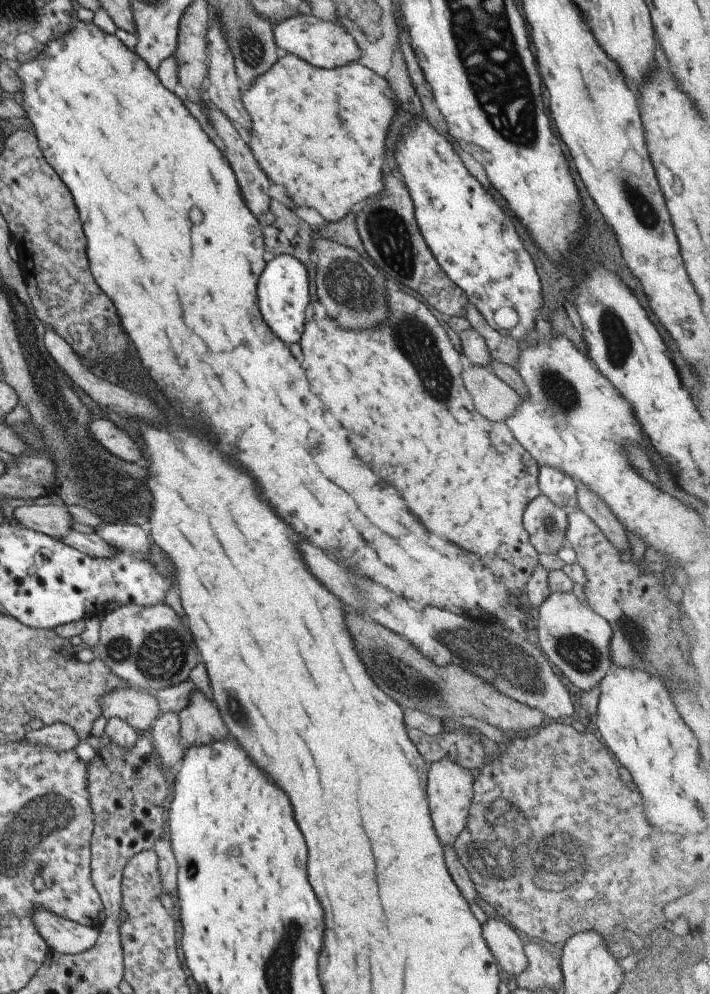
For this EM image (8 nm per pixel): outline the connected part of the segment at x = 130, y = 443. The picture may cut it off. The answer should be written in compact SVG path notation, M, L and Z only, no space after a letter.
M110 419L92 420L88 431L107 450L122 460L138 462L142 458L140 446Z

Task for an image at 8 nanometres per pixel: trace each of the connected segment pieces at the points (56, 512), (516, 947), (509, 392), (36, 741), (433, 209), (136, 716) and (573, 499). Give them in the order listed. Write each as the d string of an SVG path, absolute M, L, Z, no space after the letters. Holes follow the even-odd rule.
M34 503L15 509L13 516L23 527L59 541L74 530L72 528L74 520L66 505L61 507L39 506Z
M489 915L482 924L482 936L508 976L517 978L527 969L524 941L520 939L512 925Z
M465 363L462 371L476 408L491 421L505 421L519 407L521 396L488 367Z
M58 722L51 725L44 725L39 730L28 729L22 739L30 741L31 745L46 745L60 752L74 751L78 746L78 743L85 741L86 738L84 738L84 740L81 740L81 736L69 724Z
M418 120L415 124L416 126L412 126L412 130L398 144L396 160L398 160L400 172L406 180L406 186L412 194L415 219L428 248L448 278L466 293L469 302L478 309L478 312L494 330L497 330L502 336L512 336L520 343L520 340L528 335L531 338L535 337L537 335L534 328L536 312L544 304L542 284L540 284L534 260L522 246L522 242L512 226L512 220L504 214L504 210L484 190L480 182L466 170L460 156L446 139L442 138L428 122ZM508 308L515 310L516 316L518 316L518 323L512 329L500 326L496 320L498 312L504 316L506 314L504 310L508 310Z
M138 688L114 689L99 699L104 717L124 719L136 730L152 728L163 714L157 698Z
M539 467L538 482L541 492L548 495L559 507L568 511L578 508L576 481L558 467Z

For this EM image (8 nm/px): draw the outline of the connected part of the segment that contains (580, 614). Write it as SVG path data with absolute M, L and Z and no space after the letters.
M572 591L551 592L538 609L538 646L550 660L559 674L564 674L576 688L589 691L615 668L612 664L609 646L612 636L610 623L597 612L594 612L586 602L579 600Z

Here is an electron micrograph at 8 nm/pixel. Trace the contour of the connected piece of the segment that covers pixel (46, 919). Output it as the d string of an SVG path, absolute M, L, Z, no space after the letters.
M36 907L31 917L49 949L61 953L78 954L90 950L99 935L96 926L79 925L42 907Z

